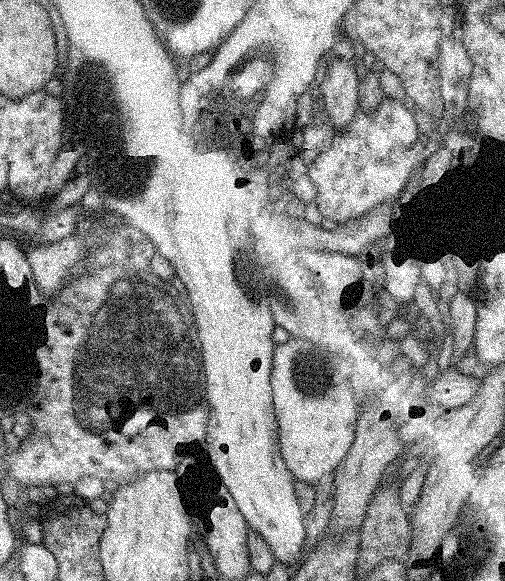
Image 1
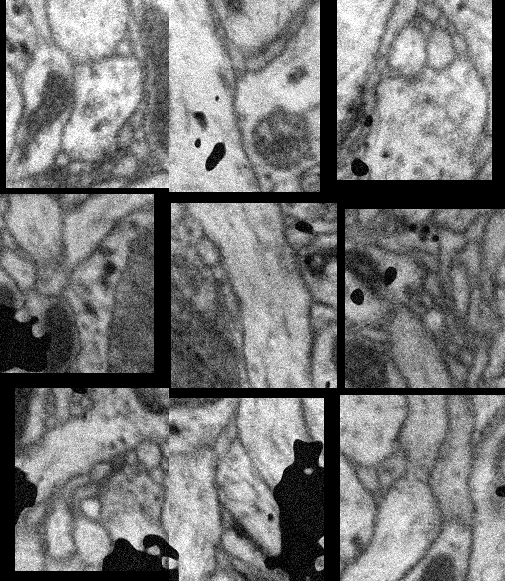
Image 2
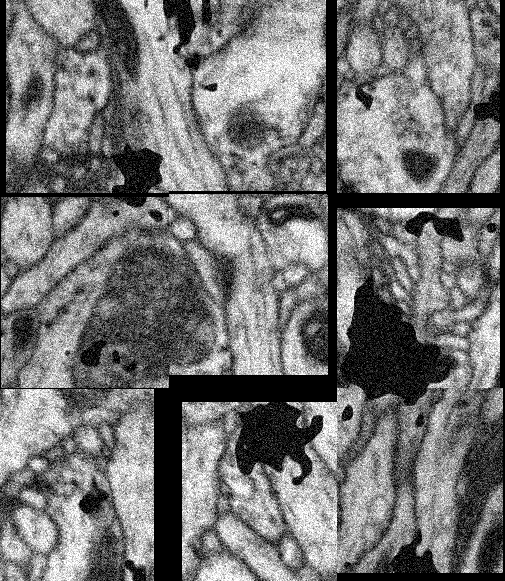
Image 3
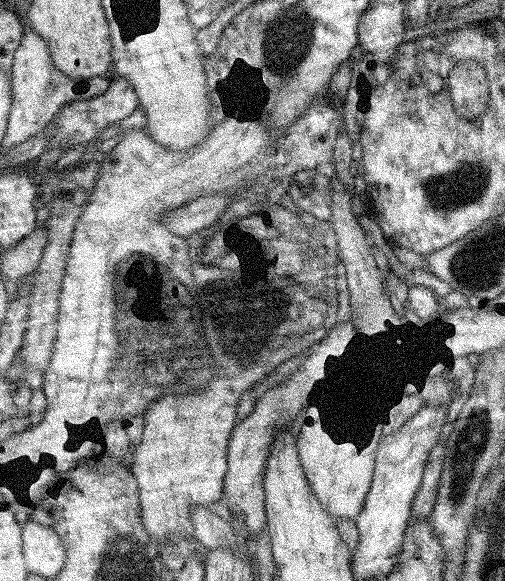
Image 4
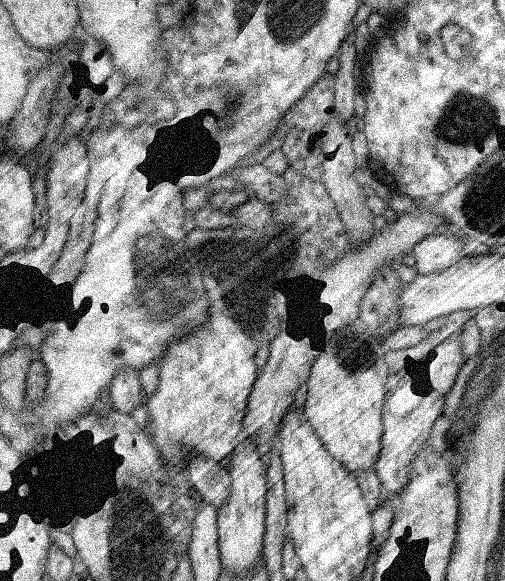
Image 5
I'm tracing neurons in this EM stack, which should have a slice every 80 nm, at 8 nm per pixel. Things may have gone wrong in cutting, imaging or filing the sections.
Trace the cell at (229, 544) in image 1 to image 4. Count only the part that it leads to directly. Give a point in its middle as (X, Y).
(243, 493)

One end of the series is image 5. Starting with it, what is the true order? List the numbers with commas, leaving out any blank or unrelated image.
5, 4, 3, 2, 1

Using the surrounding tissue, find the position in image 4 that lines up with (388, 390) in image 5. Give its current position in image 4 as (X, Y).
(382, 443)

